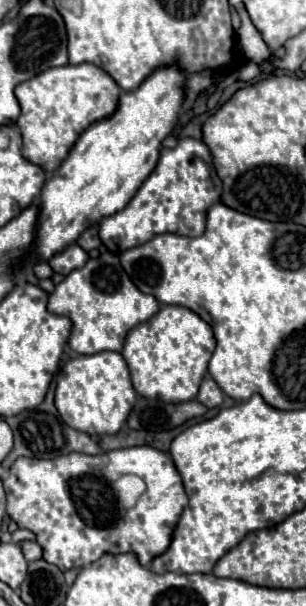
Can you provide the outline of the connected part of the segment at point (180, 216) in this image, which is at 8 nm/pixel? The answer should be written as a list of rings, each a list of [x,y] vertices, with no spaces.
[[[192,137],[180,138],[176,147],[164,147],[160,151],[155,169],[136,191],[132,201],[116,215],[100,221],[100,239],[112,253],[120,255],[120,251],[138,247],[158,233],[200,237],[206,231],[206,213],[216,201],[220,201],[222,193],[216,189],[214,179],[198,153],[208,153],[210,159],[206,143]]]

